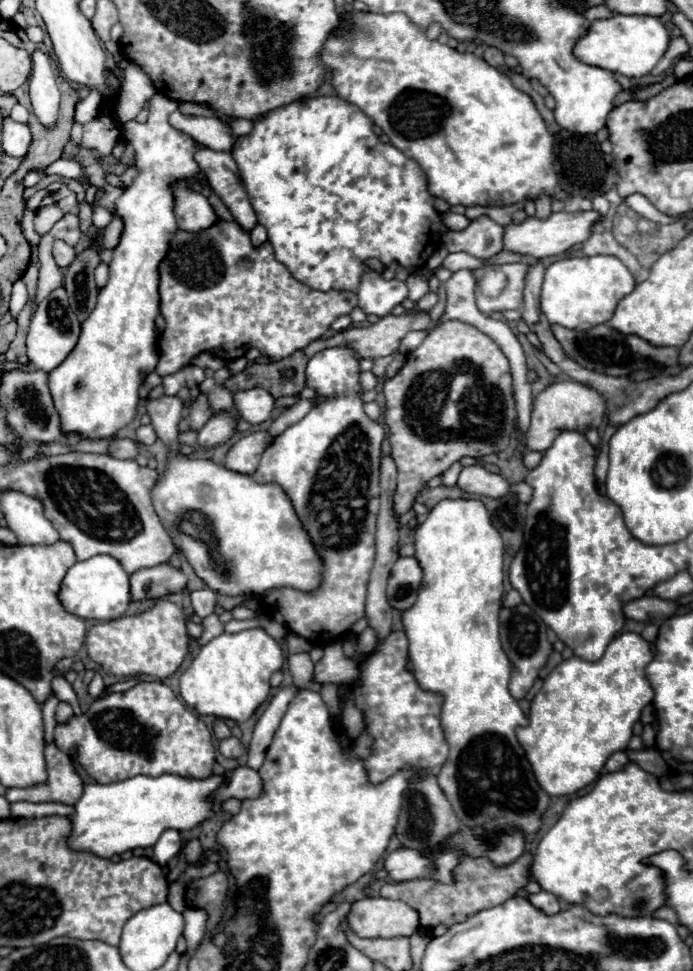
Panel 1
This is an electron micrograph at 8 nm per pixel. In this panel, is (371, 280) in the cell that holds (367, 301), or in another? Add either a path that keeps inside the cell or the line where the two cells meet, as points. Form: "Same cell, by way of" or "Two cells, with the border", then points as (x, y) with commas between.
Same cell, by way of (367, 290)

